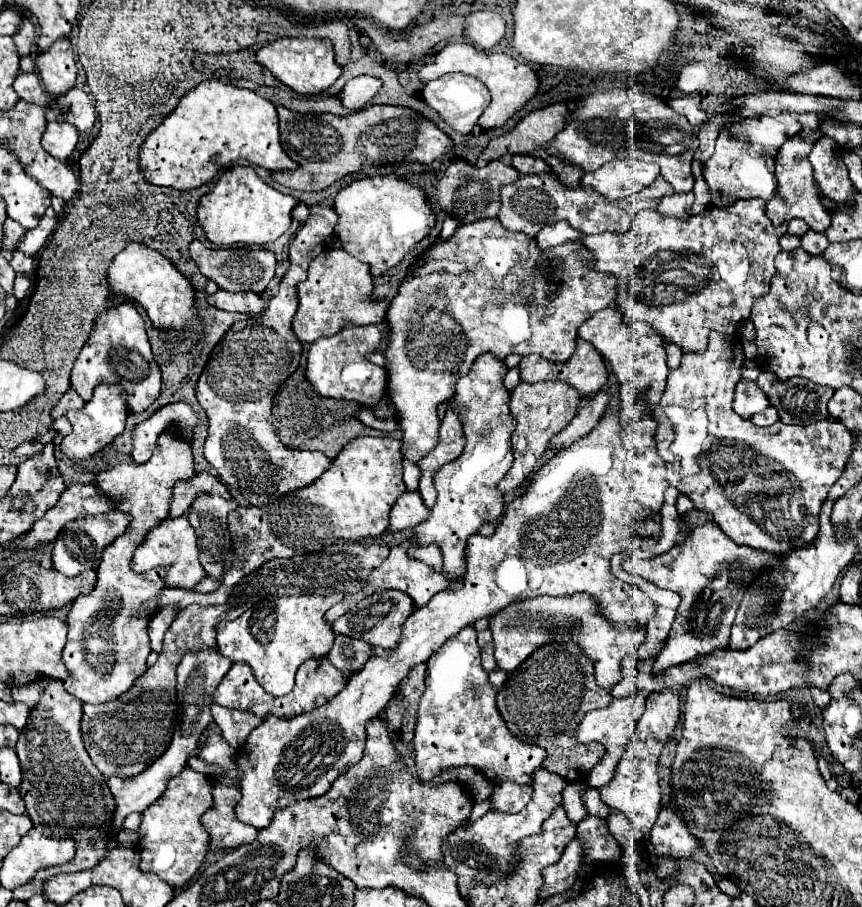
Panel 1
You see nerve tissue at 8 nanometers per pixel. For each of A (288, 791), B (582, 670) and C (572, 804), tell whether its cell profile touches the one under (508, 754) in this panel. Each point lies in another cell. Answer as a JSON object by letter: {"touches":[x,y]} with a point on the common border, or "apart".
{"A":{"touches":[446,640]},"B":{"touches":[515,735]},"C":"apart"}

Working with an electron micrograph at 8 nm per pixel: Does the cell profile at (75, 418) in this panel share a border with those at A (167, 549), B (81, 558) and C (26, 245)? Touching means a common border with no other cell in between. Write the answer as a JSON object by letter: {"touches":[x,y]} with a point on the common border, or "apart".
{"A":"apart","B":"apart","C":"apart"}

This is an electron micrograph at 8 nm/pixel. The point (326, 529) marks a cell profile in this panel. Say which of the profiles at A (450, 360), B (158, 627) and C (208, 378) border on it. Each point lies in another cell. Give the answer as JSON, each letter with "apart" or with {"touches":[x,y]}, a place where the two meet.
{"A":{"touches":[401,448]},"B":{"touches":[166,607]},"C":{"touches":[294,490]}}

